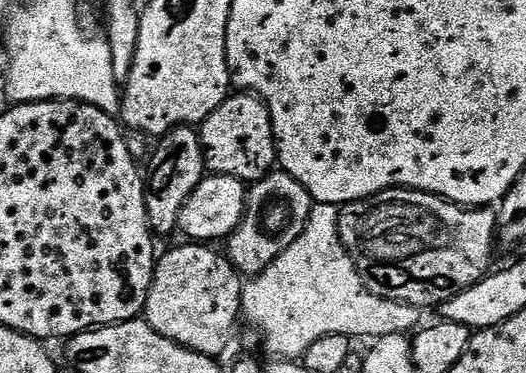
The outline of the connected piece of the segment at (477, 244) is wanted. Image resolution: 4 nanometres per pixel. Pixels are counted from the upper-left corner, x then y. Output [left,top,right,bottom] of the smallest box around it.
[337,189,498,309]

